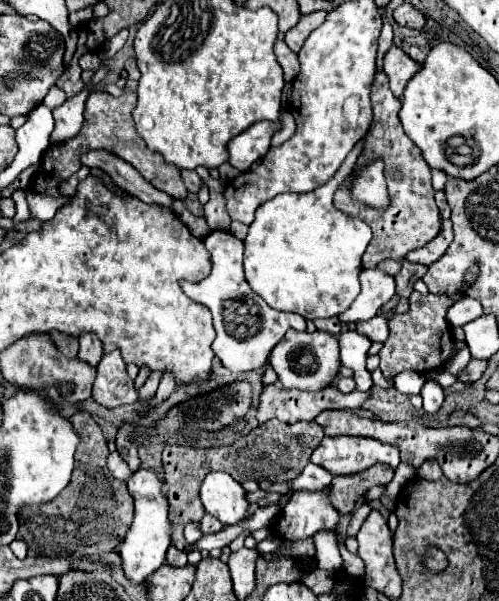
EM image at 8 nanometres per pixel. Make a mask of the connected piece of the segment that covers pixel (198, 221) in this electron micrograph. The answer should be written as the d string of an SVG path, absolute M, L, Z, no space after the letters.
M173 201L173 213L183 221L183 225L199 239L203 239L209 233L209 225L205 221L205 217L195 217L193 213L189 213L183 205L183 201Z

